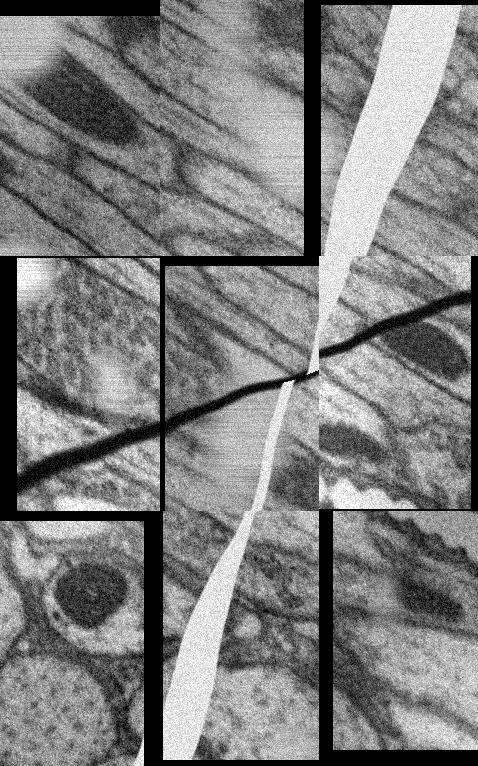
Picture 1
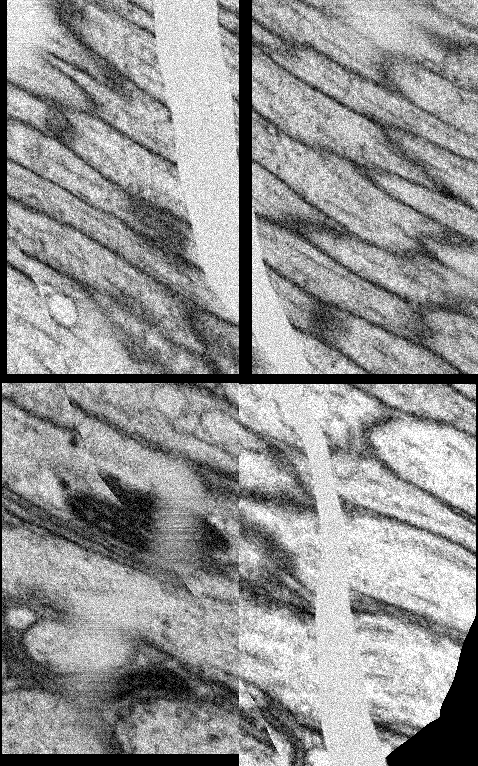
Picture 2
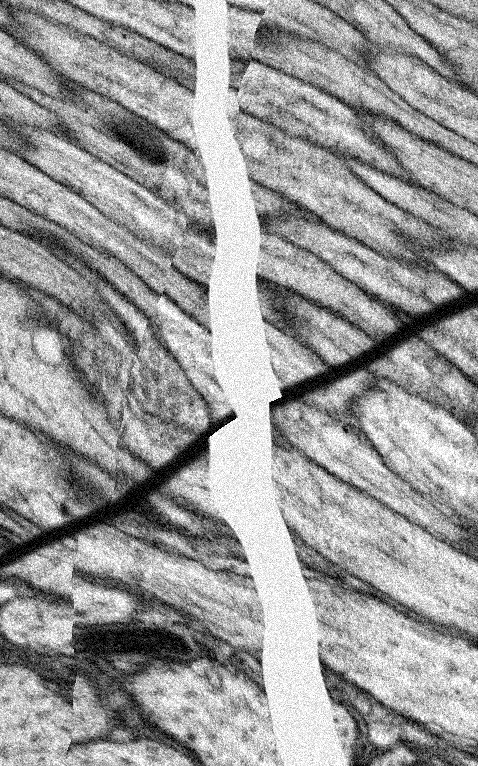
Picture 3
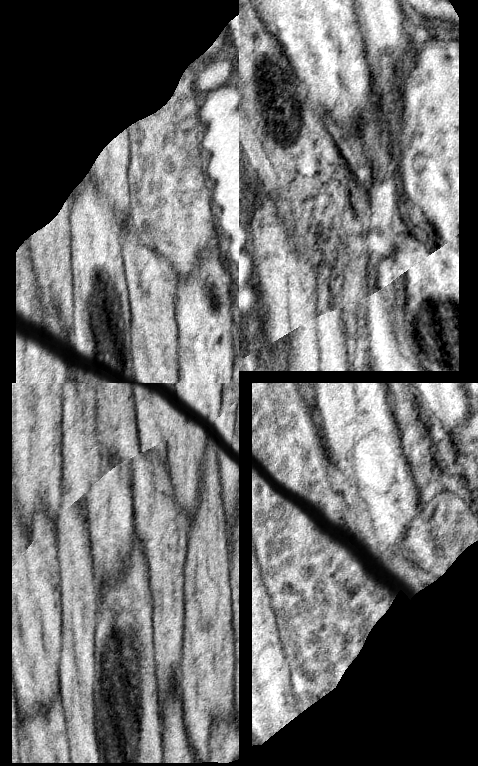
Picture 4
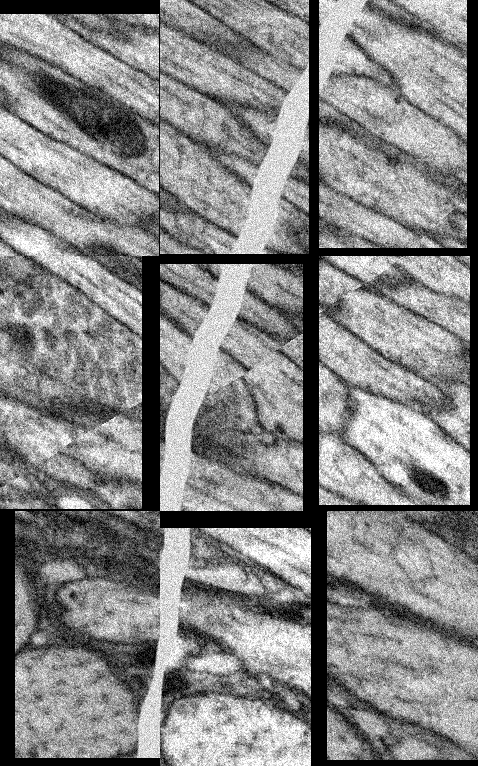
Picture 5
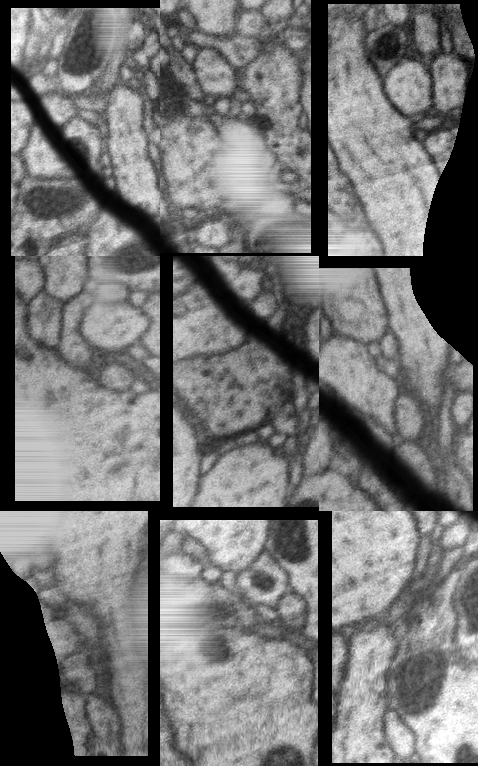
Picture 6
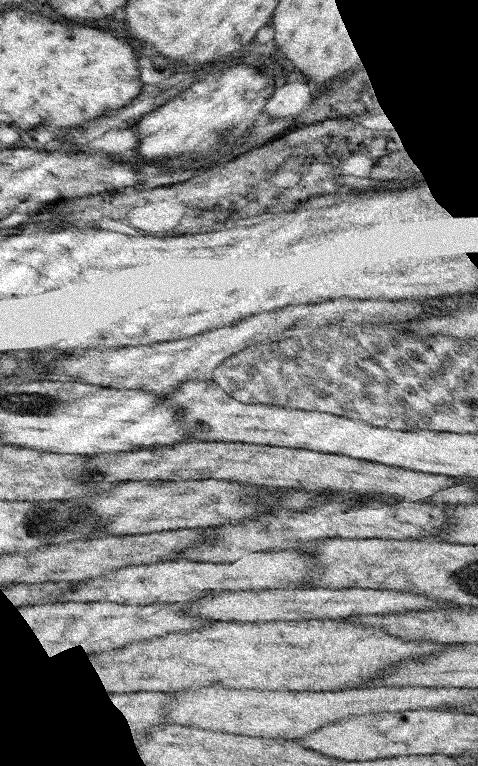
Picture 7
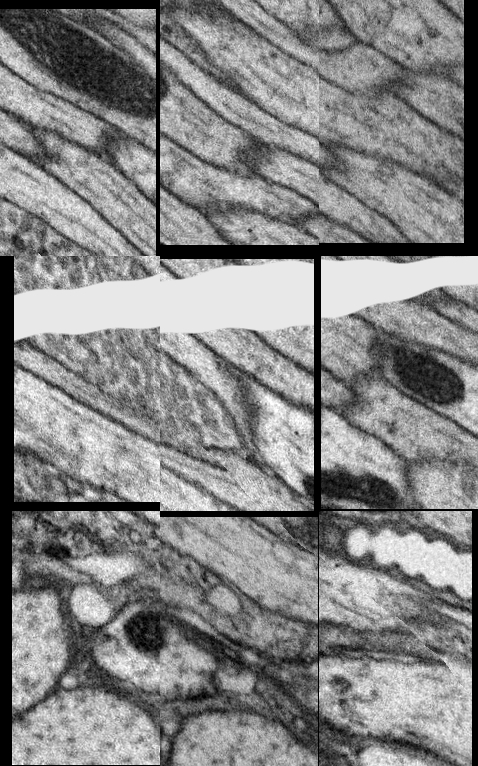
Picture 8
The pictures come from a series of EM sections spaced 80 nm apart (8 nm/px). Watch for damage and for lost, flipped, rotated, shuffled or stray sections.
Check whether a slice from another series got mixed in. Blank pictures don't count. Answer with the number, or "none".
6

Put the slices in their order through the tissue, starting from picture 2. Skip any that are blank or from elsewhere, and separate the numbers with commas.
2, 3, 5, 7, 8, 1, 4

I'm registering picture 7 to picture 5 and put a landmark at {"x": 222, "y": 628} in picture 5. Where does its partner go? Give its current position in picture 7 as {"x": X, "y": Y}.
{"x": 137, "y": 167}

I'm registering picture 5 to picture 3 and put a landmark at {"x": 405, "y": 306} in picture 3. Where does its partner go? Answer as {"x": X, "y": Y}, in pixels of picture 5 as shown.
{"x": 365, "y": 295}

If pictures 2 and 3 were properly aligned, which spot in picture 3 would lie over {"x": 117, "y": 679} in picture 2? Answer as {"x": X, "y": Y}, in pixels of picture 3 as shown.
{"x": 99, "y": 633}

